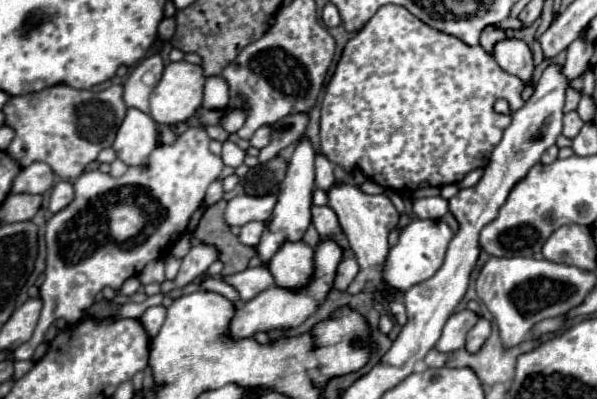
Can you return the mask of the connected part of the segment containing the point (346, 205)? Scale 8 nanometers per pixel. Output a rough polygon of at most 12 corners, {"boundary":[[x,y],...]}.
{"boundary":[[350,184],[332,186],[328,200],[350,240],[360,272],[378,290],[388,232],[398,210],[386,196],[368,196]]}

